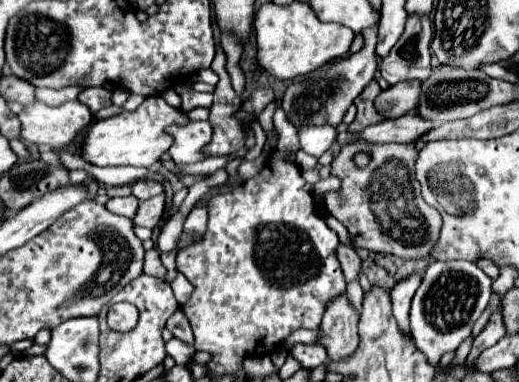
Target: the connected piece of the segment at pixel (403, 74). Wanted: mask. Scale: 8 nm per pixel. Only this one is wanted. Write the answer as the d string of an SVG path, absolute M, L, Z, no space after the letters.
M408 17L406 29L398 39L398 45L392 47L390 55L380 61L380 75L388 85L400 81L424 81L430 77L430 43L434 39L432 23L428 17Z

